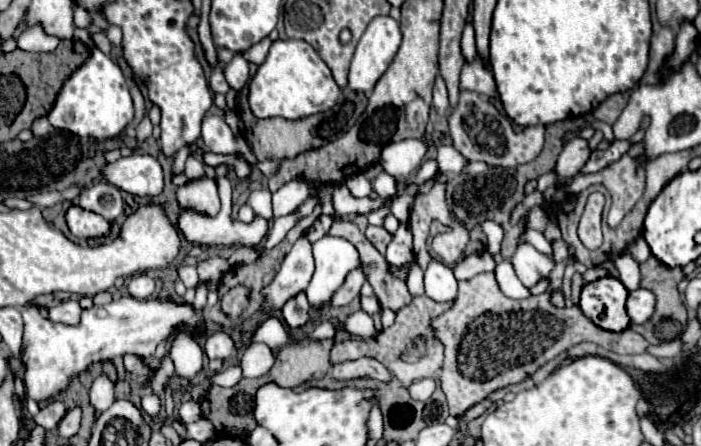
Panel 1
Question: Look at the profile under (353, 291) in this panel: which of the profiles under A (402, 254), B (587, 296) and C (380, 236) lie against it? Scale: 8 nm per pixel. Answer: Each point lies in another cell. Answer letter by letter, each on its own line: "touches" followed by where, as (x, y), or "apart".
A: apart
B: apart
C: apart

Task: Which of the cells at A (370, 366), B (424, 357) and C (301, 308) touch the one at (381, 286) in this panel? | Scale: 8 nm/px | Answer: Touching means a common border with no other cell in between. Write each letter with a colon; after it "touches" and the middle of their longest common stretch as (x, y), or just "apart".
A: apart
B: touches (405, 305)
C: apart

